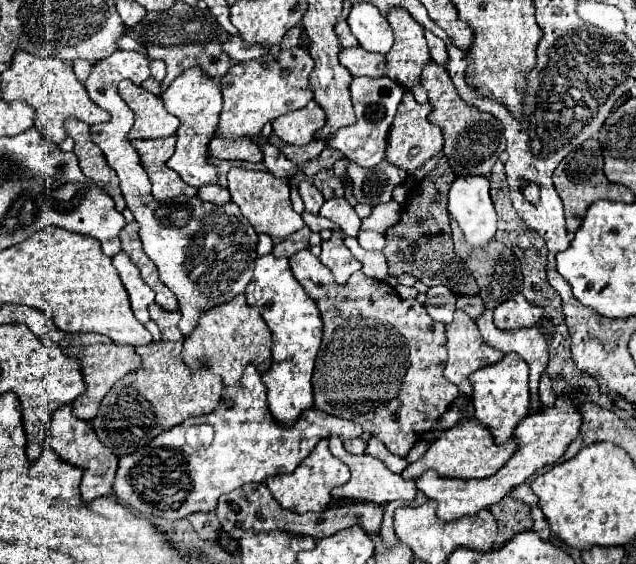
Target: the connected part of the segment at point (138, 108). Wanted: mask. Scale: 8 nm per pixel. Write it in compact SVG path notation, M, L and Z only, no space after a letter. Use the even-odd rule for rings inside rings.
M131 80L119 82L119 94L135 114L135 124L127 136L129 140L159 140L177 132L179 120L165 110L159 96L143 86L135 86Z

